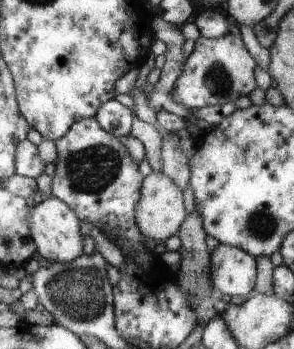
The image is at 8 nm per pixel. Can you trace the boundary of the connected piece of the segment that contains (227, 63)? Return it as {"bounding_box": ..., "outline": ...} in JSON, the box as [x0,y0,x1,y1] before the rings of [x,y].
{"bounding_box":[171,16,258,109],"outline":[[[232,16],[228,17],[229,32],[214,39],[200,36],[195,41],[192,53],[186,58],[181,76],[175,81],[171,93],[174,101],[186,108],[199,109],[206,105],[224,105],[235,102],[242,95],[249,96],[257,87],[254,70],[258,67],[246,50],[240,27]]]}

